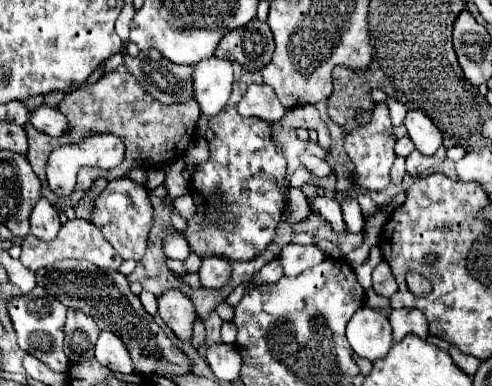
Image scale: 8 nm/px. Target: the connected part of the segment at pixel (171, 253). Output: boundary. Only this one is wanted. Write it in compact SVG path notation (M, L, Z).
M169 235L169 237L165 237L163 247L165 247L165 255L171 259L185 259L189 255L189 245L187 245L185 237Z

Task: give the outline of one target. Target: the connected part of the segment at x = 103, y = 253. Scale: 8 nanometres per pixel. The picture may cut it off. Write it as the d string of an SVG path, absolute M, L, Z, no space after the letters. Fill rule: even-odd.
M73 219L73 221L67 221L57 239L53 241L39 241L35 235L27 235L25 241L23 241L23 253L21 253L21 263L29 269L29 271L39 271L47 265L53 265L55 261L63 261L63 259L83 259L83 261L89 261L101 269L119 269L123 259L119 257L119 253L115 253L115 249L111 247L109 241L105 241L105 237L99 233L99 229L91 223L91 221L85 221L85 219Z

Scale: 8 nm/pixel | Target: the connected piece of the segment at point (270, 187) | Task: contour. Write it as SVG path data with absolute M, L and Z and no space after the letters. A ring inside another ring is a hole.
M225 107L219 115L211 117L209 119L209 127L215 131L215 139L209 143L211 147L211 155L205 163L197 165L195 173L193 173L193 179L191 179L191 195L197 203L197 215L193 215L187 223L189 223L189 229L185 231L185 237L191 245L191 249L203 259L203 257L209 257L209 255L225 255L233 261L245 261L245 259L251 259L255 257L259 251L263 251L271 241L273 241L273 233L275 233L275 227L279 223L279 217L281 217L281 209L283 209L283 203L285 203L285 157L283 153L273 145L271 141L271 125L267 121L261 121L257 117L241 117L237 113L235 107Z

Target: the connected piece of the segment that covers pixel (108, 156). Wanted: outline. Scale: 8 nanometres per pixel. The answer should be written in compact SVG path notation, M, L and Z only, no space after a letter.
M95 133L89 135L85 139L81 139L79 143L71 143L71 145L59 145L57 149L51 151L49 159L47 159L47 181L51 191L57 197L69 197L75 191L75 181L79 167L83 165L95 165L95 167L119 167L125 159L125 145L123 141L119 141L119 137L115 137L113 133Z

